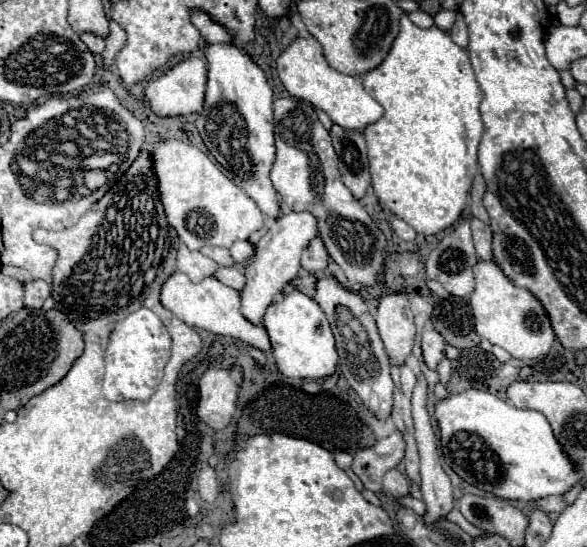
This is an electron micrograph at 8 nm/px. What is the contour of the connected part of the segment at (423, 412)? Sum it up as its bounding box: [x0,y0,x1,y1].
[411,374,455,526]

